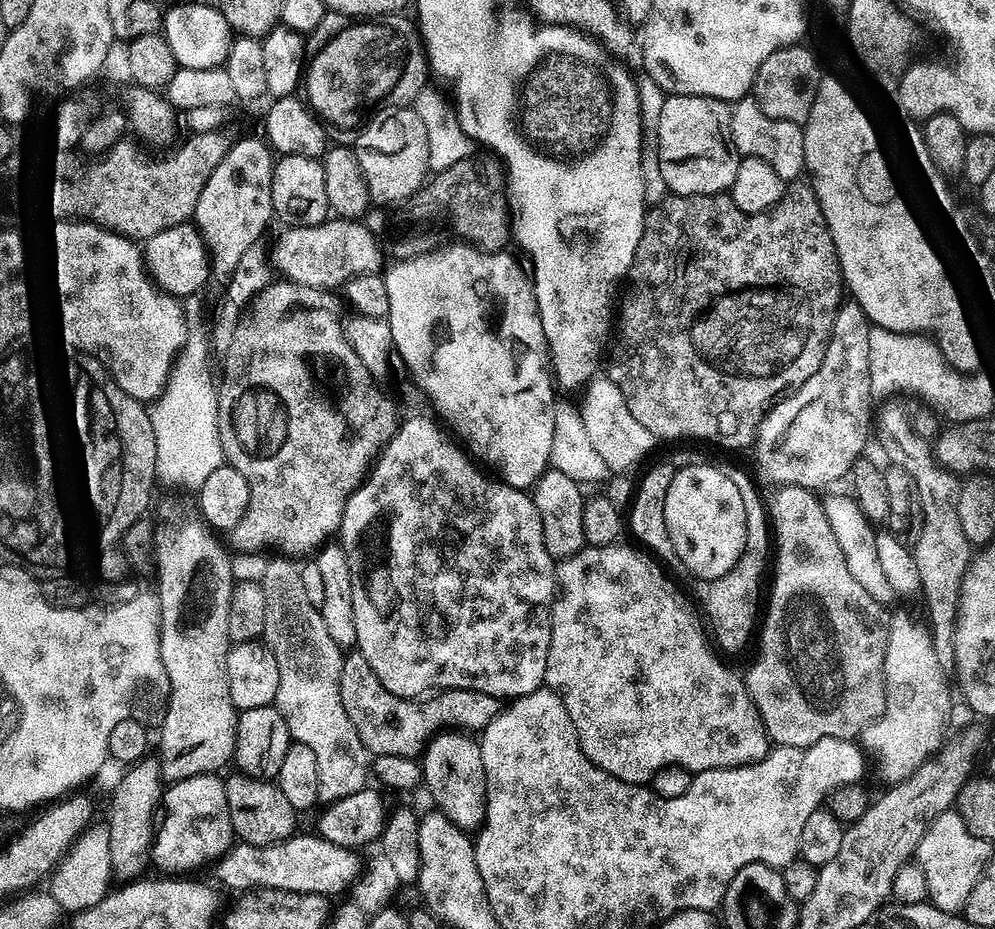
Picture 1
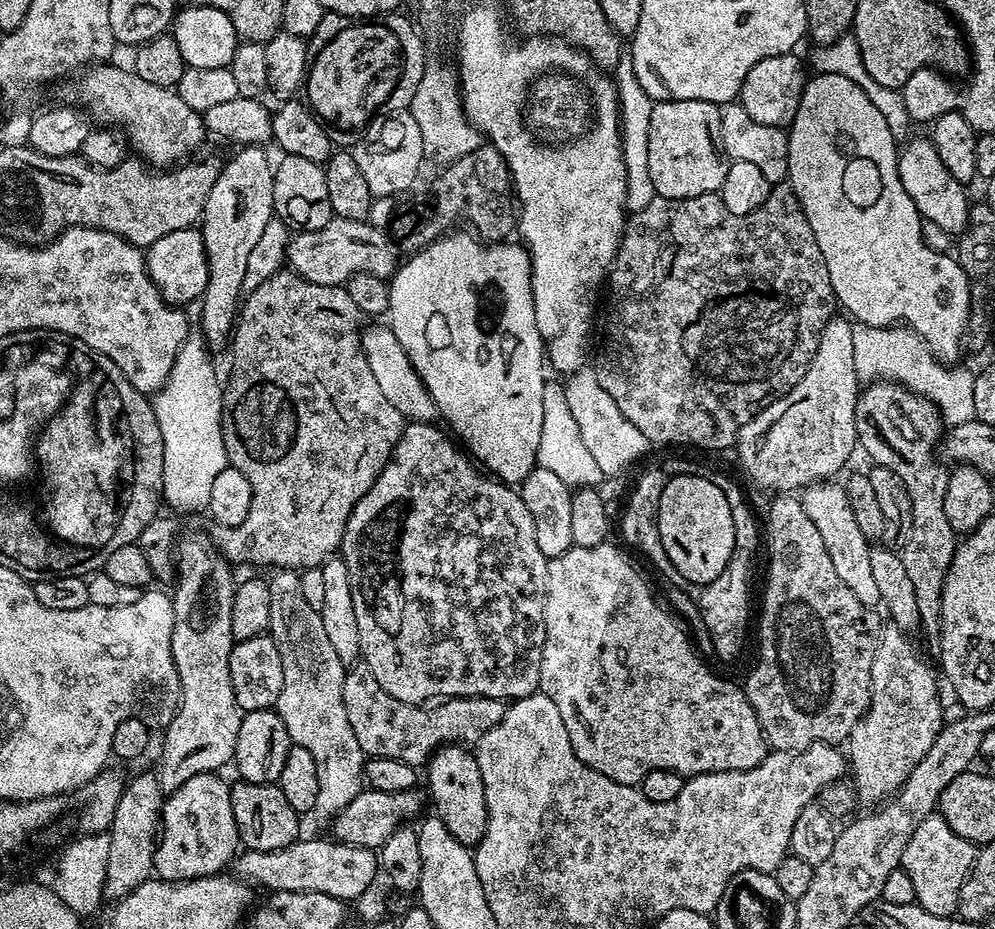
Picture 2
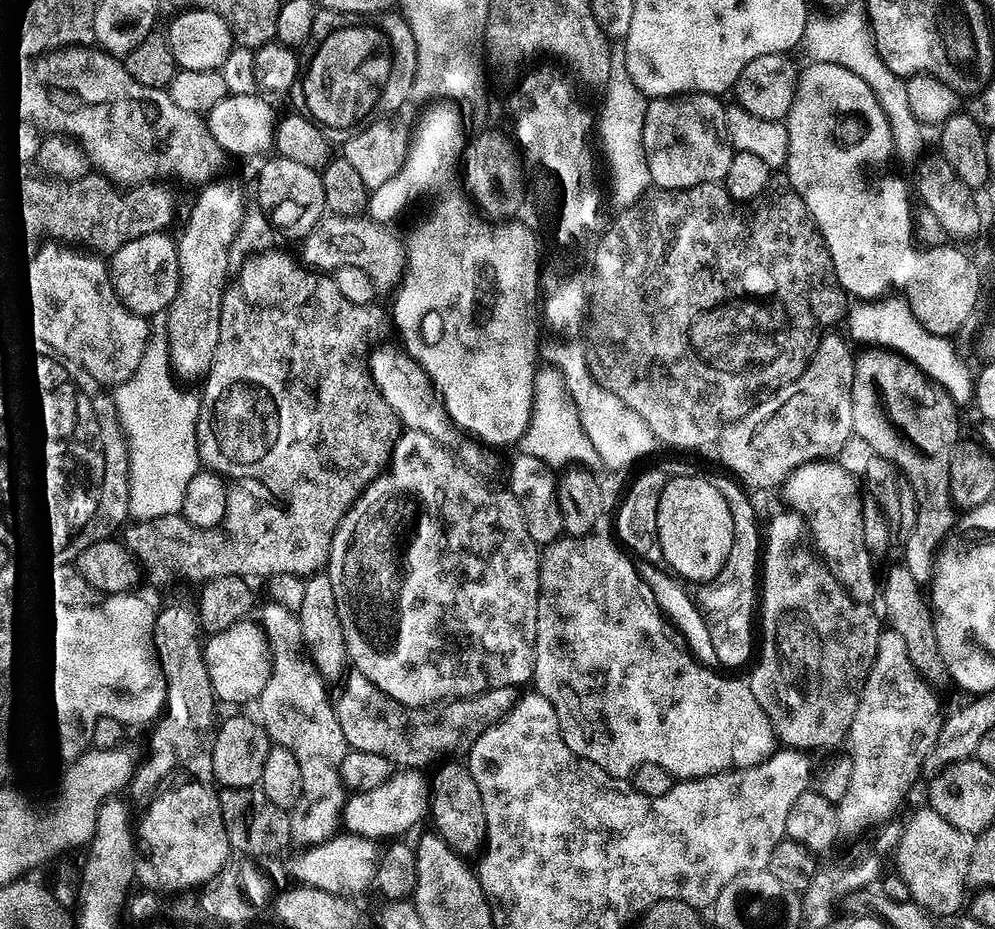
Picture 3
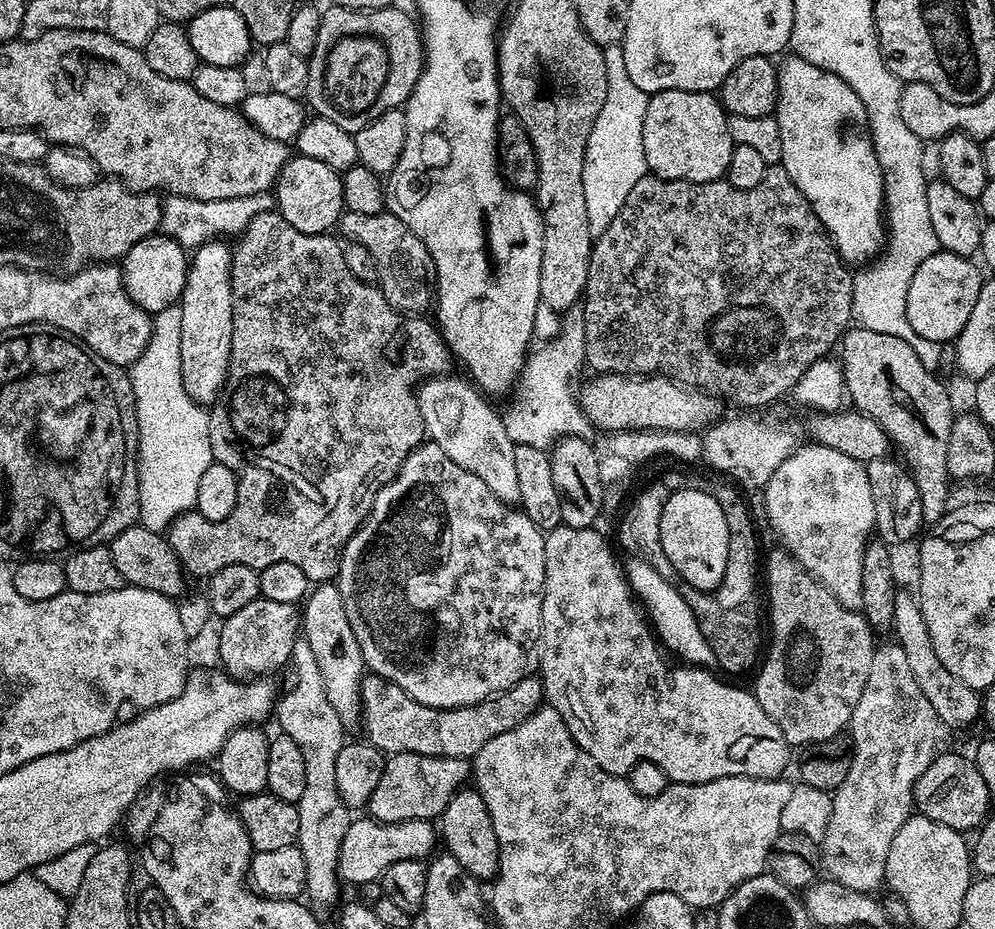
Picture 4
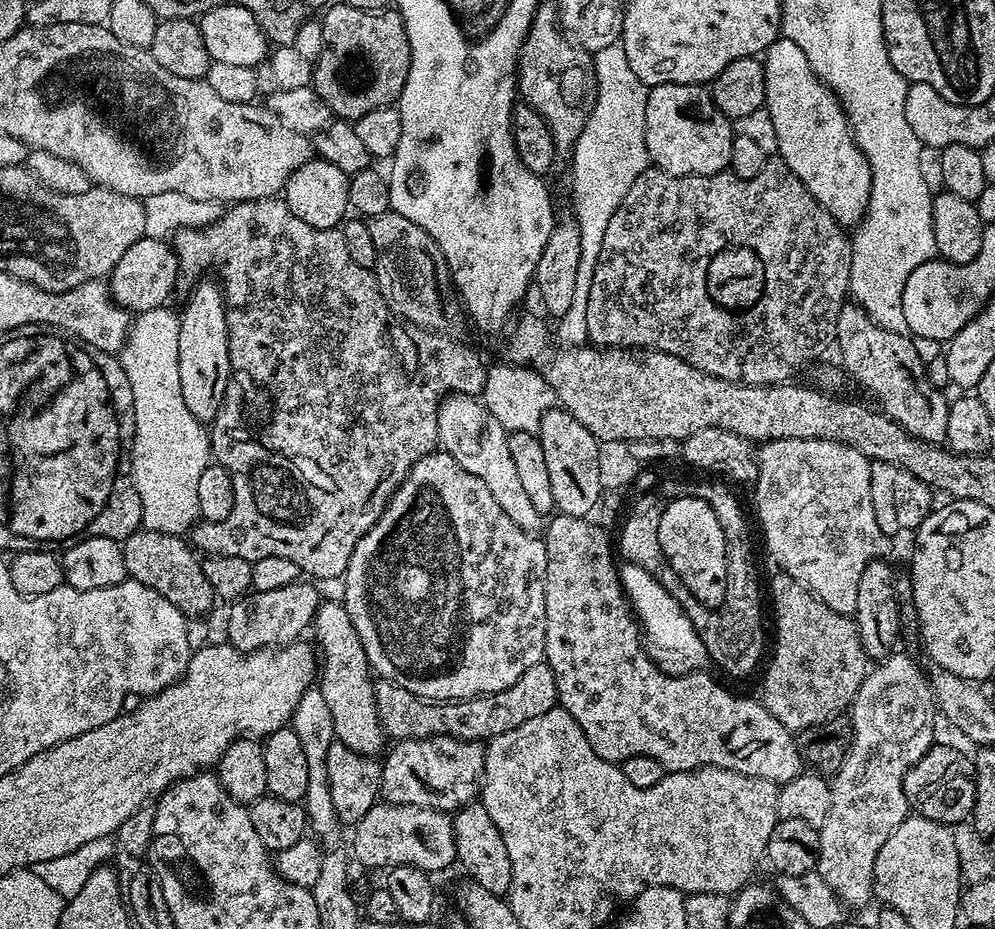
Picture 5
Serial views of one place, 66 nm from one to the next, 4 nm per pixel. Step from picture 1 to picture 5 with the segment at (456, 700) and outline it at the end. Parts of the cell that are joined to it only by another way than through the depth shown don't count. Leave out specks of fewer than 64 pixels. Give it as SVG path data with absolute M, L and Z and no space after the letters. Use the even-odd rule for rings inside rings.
M546 662L530 666L530 670L514 682L514 686L506 686L506 690L490 692L487 696L473 696L471 700L429 702L389 680L380 680L376 684L376 709L380 724L384 727L385 737L396 742L427 740L430 736L454 736L457 740L487 742L498 734L506 734L506 730L522 726L522 722L530 722L530 718L539 718L557 704L558 688L554 672Z

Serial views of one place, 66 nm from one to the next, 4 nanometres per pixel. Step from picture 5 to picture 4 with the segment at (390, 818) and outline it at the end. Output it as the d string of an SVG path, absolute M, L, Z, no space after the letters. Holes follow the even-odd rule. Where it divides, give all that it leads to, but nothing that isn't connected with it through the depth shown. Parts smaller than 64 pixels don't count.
M353 819L352 825L346 830L346 838L342 838L340 878L345 885L368 884L371 880L379 881L384 871L394 866L394 862L427 861L437 851L438 832L431 820L407 820L384 824L380 820L363 819Z

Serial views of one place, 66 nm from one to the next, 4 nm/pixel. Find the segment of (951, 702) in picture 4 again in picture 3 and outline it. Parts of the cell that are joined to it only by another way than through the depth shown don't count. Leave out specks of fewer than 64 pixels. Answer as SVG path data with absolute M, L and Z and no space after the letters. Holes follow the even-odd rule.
M897 566L892 569L882 582L880 596L884 598L884 610L890 622L891 631L896 632L906 645L906 654L911 664L929 687L939 688L944 680L946 682L947 672L941 660L941 652L938 650L937 634L933 626L931 607L927 597L922 594L920 584L911 577L908 568Z

